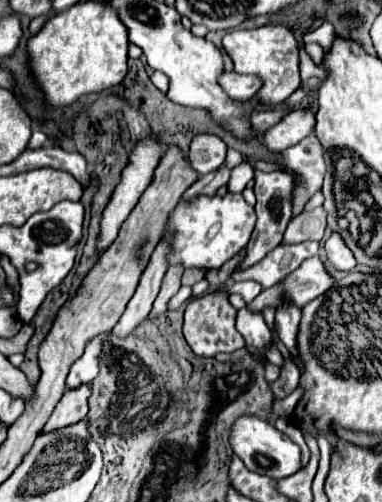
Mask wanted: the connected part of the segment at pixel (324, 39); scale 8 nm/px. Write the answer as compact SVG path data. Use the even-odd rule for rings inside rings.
M324 22L320 28L316 28L314 32L306 34L306 36L304 36L304 40L318 42L324 50L328 50L328 48L330 48L330 44L332 44L332 40L334 40L334 26L332 26L332 22Z

